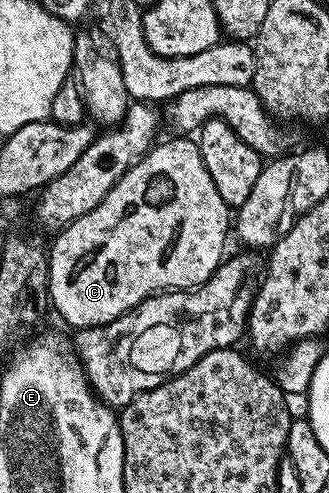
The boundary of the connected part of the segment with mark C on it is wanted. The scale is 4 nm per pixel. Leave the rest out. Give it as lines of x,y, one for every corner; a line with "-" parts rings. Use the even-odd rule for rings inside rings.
186,135
171,138
155,144
137,161
108,191
100,207
88,211
53,238
54,246
48,249
48,301
53,312
55,309
75,330
115,321
156,293
197,289
222,264
227,252
226,232
232,229
231,206
220,199
220,191
216,191
204,159
200,159
197,140

